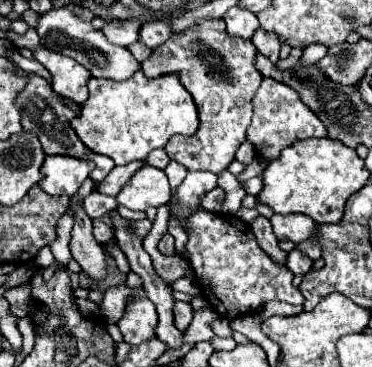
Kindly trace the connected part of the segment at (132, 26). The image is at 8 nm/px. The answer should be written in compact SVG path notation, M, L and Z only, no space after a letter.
M112 21L102 27L102 33L108 37L108 41L124 47L138 41L138 31L140 31L140 23L136 21Z

